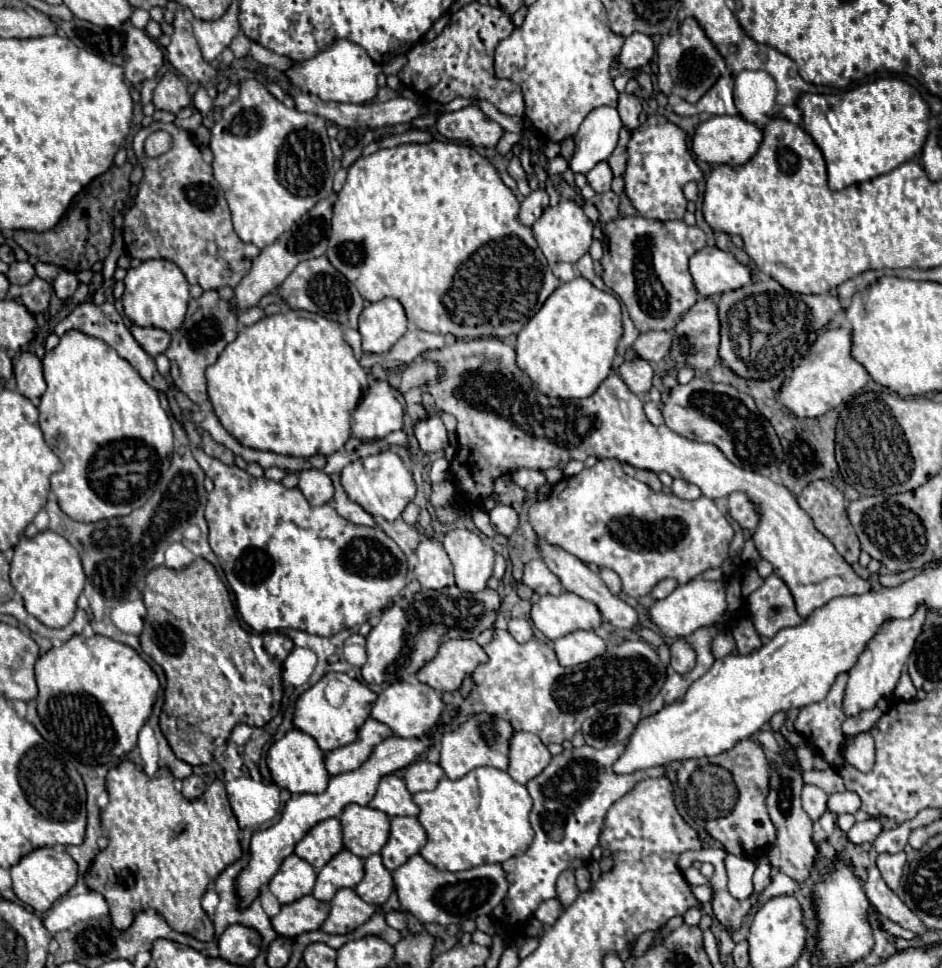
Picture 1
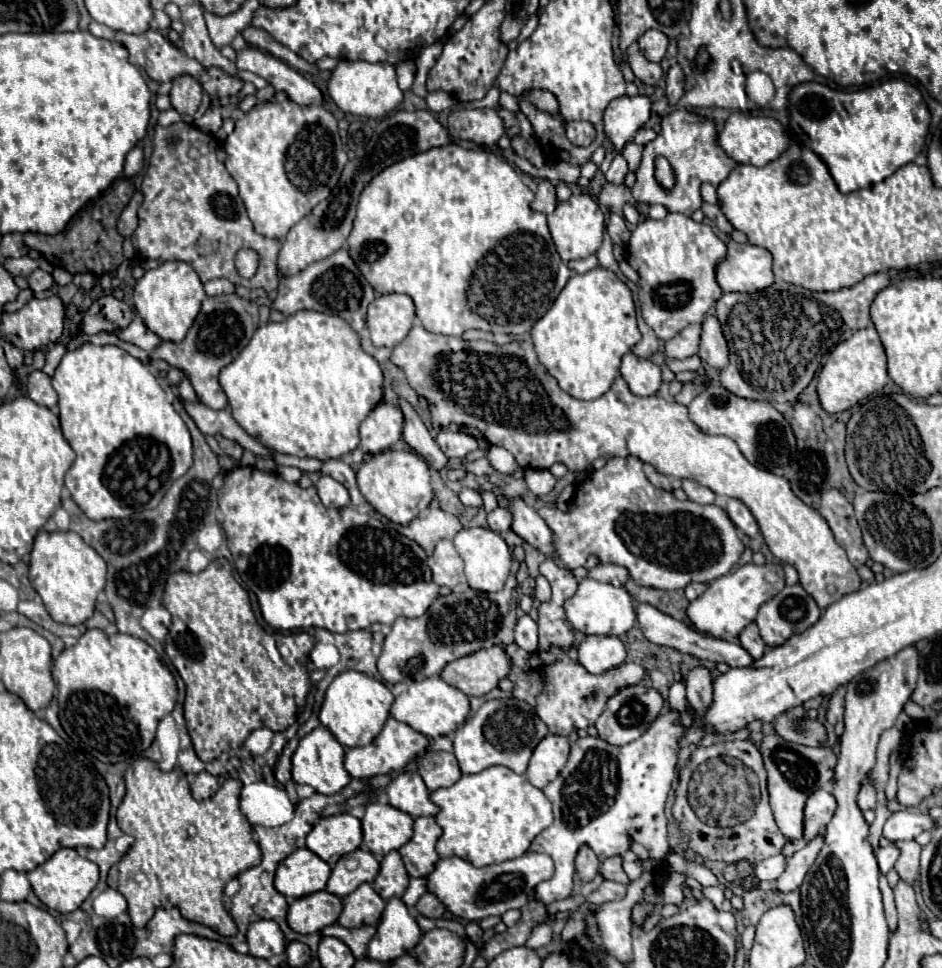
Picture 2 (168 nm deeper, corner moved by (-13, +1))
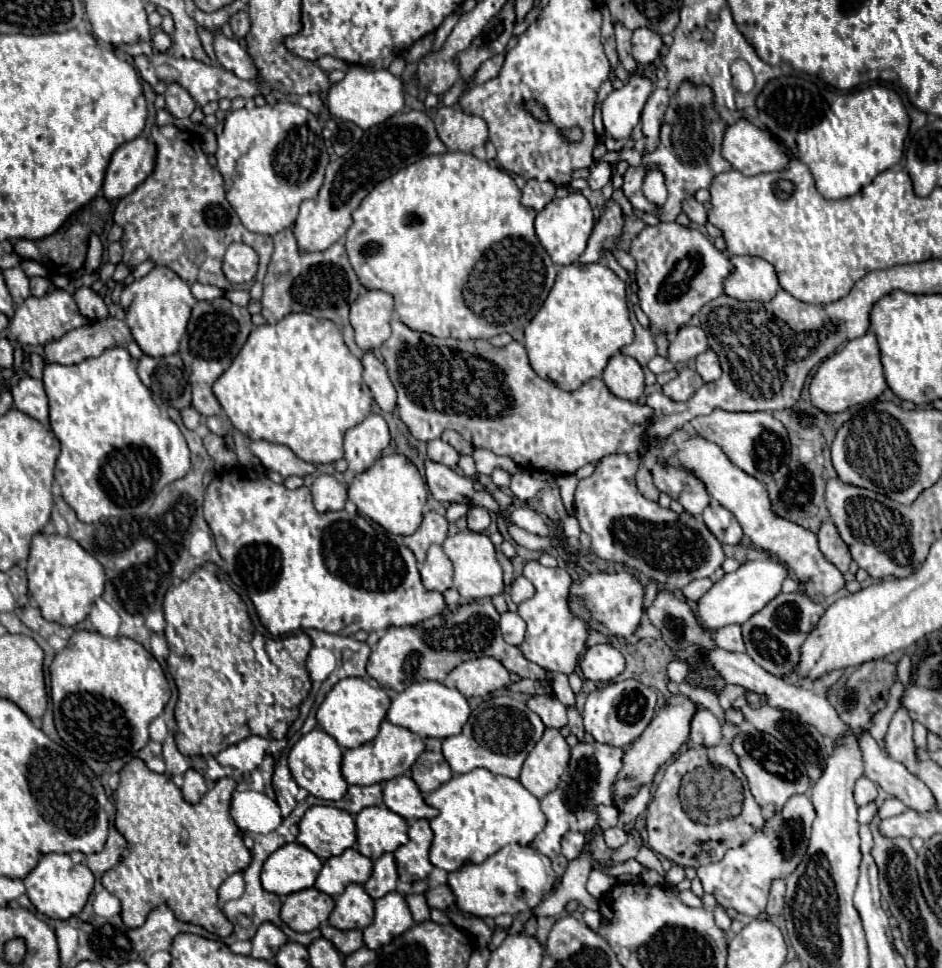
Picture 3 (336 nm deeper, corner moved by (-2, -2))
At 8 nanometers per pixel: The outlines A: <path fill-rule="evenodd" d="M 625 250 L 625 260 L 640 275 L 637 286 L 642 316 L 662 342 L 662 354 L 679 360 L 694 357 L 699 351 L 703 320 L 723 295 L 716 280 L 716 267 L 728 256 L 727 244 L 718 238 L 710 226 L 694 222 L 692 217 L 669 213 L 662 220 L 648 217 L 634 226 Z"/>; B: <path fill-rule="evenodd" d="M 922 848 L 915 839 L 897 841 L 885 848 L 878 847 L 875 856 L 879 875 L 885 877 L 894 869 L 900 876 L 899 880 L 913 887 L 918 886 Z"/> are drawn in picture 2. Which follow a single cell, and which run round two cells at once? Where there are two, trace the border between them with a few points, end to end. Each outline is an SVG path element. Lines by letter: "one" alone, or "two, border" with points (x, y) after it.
A: two, border (701, 323), (690, 323), (662, 343)
B: two, border (893, 843), (898, 851), (893, 868)

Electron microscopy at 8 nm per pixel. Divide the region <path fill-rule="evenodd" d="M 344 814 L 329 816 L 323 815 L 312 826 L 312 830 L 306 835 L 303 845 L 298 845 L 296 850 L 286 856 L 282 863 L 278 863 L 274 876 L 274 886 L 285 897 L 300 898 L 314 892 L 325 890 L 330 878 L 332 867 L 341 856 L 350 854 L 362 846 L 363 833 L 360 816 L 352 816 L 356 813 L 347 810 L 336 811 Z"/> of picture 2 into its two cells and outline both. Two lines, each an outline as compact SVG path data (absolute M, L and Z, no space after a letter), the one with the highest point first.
M347 810L336 811L344 814L323 815L306 835L303 846L317 854L333 867L341 856L350 854L362 846L363 833L360 816Z
M298 845L296 850L278 863L274 886L285 897L300 898L325 890L332 867L308 847Z

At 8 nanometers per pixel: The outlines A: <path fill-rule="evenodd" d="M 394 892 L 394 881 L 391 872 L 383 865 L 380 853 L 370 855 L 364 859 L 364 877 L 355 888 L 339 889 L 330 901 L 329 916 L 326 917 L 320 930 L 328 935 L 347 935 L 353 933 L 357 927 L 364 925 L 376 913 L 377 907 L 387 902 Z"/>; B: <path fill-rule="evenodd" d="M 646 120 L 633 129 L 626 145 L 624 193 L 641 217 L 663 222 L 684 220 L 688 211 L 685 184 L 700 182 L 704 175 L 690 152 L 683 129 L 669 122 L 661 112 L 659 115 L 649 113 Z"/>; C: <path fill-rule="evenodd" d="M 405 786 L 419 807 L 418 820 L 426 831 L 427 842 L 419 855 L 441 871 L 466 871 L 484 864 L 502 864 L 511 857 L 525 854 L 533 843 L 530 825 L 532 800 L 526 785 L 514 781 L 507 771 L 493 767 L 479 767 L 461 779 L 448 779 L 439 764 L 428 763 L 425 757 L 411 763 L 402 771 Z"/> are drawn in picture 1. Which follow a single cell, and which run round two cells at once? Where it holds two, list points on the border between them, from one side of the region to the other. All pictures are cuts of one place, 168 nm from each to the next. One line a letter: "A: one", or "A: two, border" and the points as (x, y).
A: two, border (354, 888), (354, 891), (359, 896), (376, 907)
B: one
C: two, border (444, 775), (432, 789), (420, 790), (412, 794)

